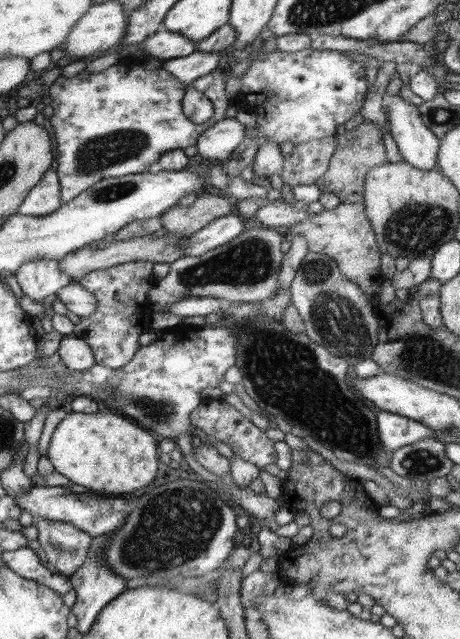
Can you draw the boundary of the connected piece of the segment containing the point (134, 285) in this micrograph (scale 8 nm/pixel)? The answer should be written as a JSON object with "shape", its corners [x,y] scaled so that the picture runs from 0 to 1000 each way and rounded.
{"shape":[[[317,408],[276,410],[226,423],[209,423],[178,433],[170,441],[211,469],[209,485],[159,509],[159,526],[183,531],[204,549],[209,570],[235,576],[267,577],[287,557],[302,551],[304,523],[326,513],[326,496],[335,484],[317,482],[317,457],[335,444],[330,412]]]}

